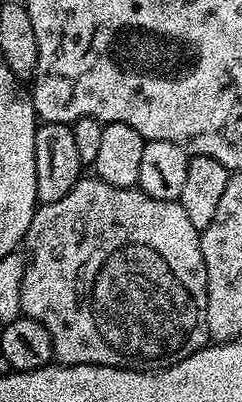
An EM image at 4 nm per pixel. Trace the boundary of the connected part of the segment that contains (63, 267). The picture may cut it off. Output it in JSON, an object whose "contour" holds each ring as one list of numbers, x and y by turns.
{"contour":[[80,178,64,198,56,202,39,204,34,209,34,217,26,231,24,252,26,269,22,283,22,315,40,322,44,330,52,338,54,360,64,364,95,364,96,366,112,366,113,368,133,368,135,370,161,370,170,368,176,362,188,358,194,352,207,347,206,331,206,267,204,254,200,250,202,237,200,230,192,226,188,214,184,214,184,206,178,200,161,200,144,194,142,189,121,188,97,178]]}

